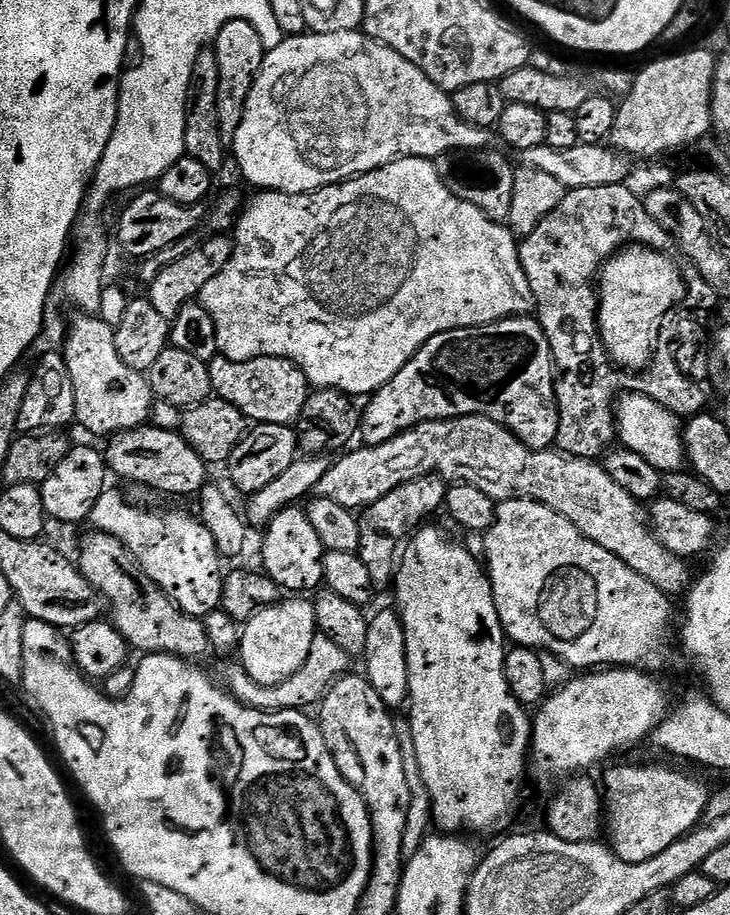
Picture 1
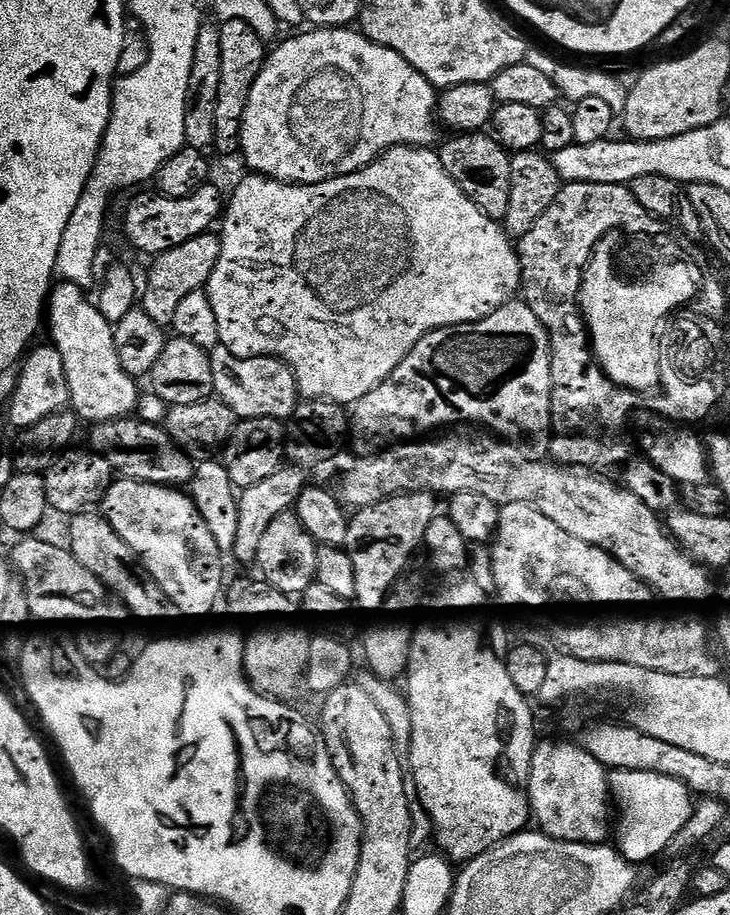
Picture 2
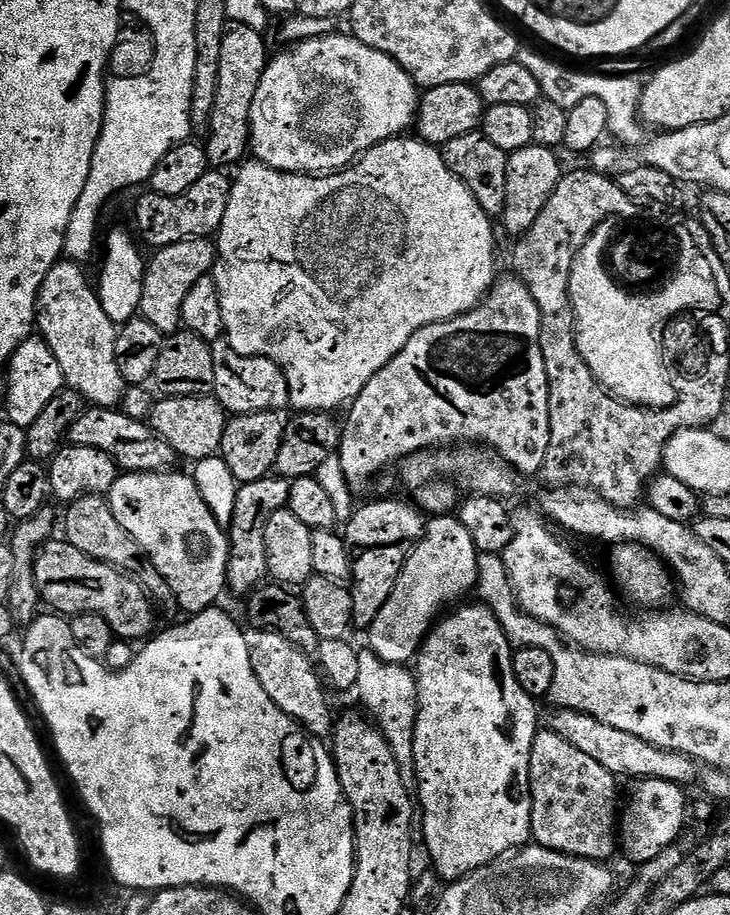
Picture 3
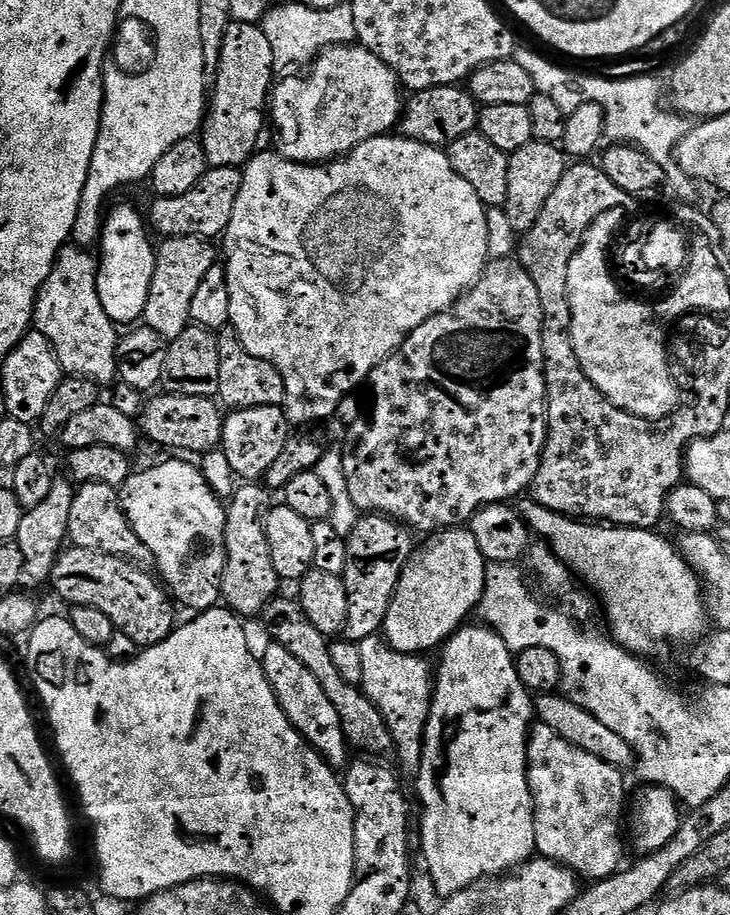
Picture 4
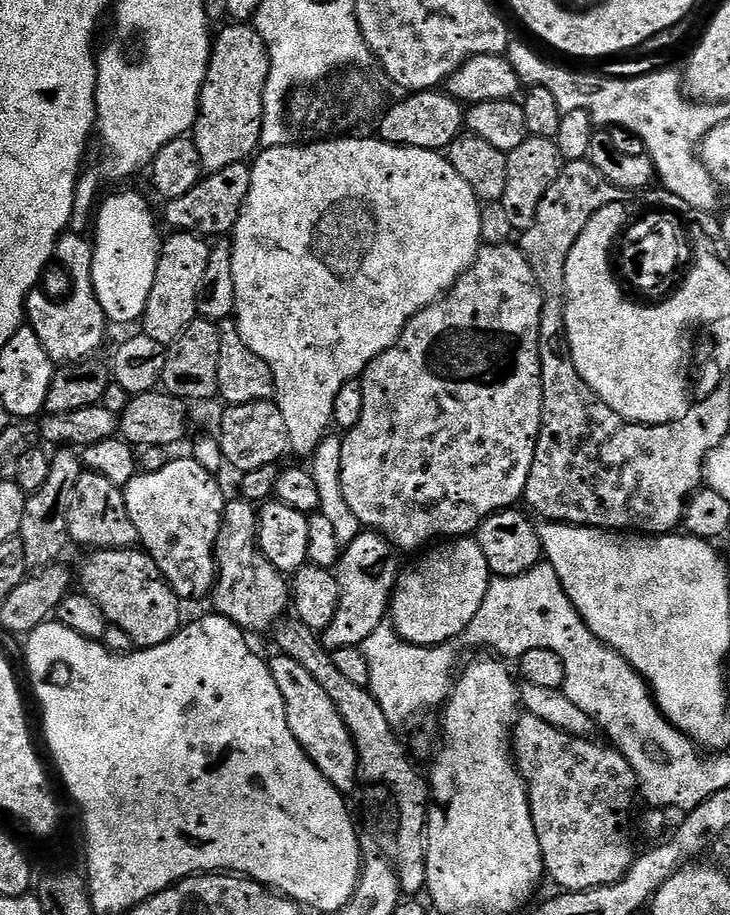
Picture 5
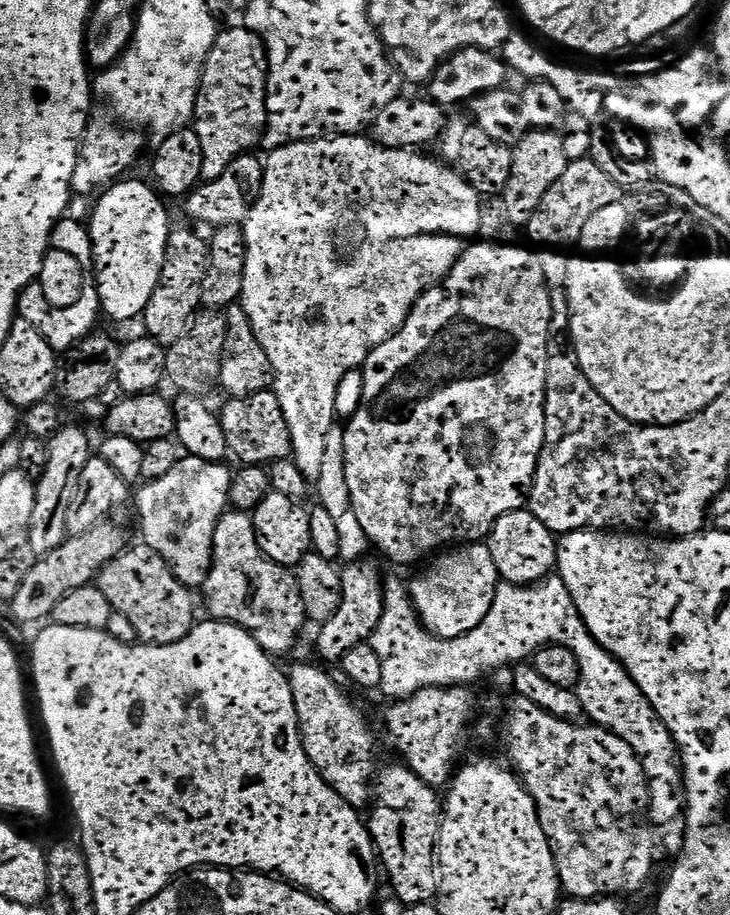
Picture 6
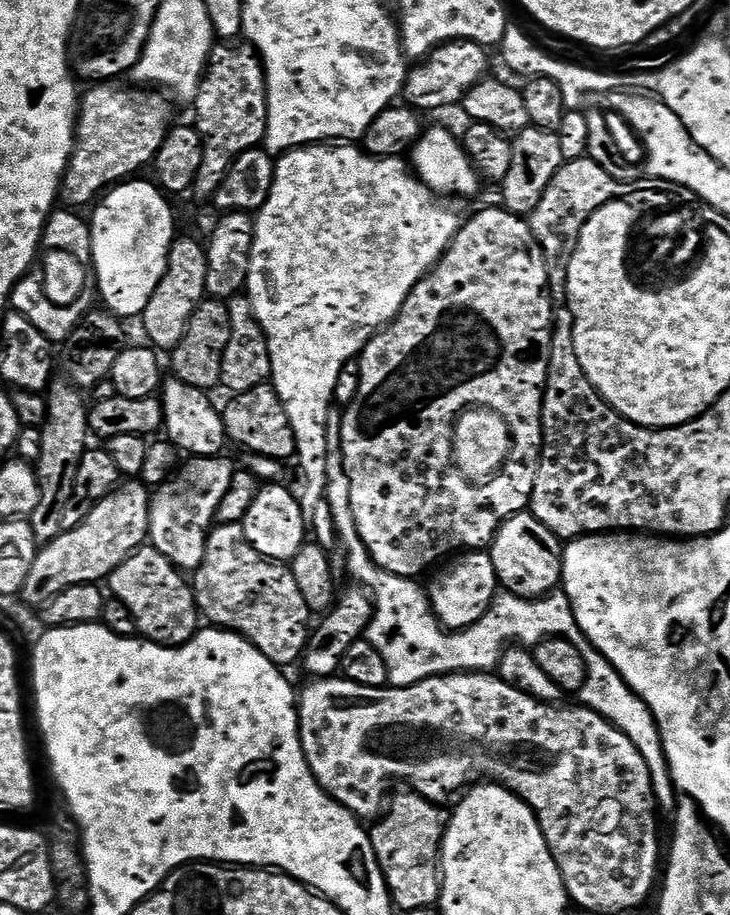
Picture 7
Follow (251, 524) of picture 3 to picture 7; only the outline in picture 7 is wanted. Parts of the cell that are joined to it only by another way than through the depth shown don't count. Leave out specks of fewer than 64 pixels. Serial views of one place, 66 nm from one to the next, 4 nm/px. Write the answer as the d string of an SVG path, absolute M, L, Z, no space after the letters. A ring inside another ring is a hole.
M217 523L208 534L206 554L197 566L190 583L192 591L196 593L196 606L201 617L209 625L236 632L255 646L266 658L270 658L277 666L292 664L301 659L304 645L308 643L310 635L309 625L304 625L310 619L306 601L298 591L298 582L294 582L294 574L287 563L267 560L250 542L246 542L243 523Z

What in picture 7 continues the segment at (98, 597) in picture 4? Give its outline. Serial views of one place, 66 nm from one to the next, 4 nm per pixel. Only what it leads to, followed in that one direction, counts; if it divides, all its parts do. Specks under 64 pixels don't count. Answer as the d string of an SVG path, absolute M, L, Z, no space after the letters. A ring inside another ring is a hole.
M141 546L118 565L106 581L106 588L134 614L137 633L154 644L179 646L191 640L202 624L192 585L157 548Z

